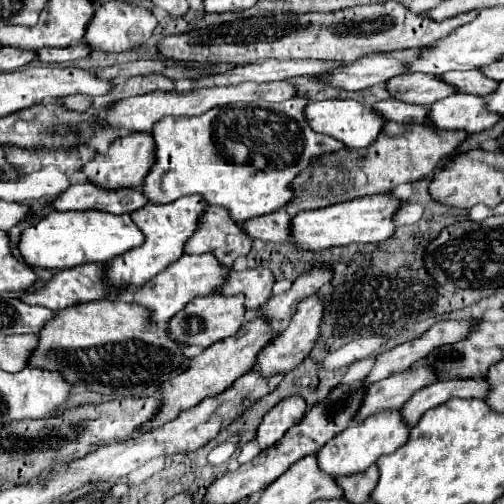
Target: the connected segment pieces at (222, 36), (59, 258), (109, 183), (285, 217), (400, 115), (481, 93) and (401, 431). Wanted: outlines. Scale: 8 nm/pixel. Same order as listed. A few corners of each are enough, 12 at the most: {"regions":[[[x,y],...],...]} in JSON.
{"regions":[[[400,3],[282,13],[166,35],[162,59],[352,63],[472,21]],[[52,211],[20,235],[26,265],[110,261],[144,241],[130,215]],[[150,133],[118,137],[82,165],[90,183],[136,189],[154,165]],[[284,209],[244,221],[250,239],[288,241],[290,215]],[[396,99],[372,105],[386,121],[422,123],[428,109]],[[478,69],[440,75],[458,93],[486,97],[496,81]],[[400,411],[352,423],[316,453],[322,471],[360,473],[408,441]]]}

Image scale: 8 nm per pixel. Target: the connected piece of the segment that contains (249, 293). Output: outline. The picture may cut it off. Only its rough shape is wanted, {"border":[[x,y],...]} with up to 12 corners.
{"border":[[266,267],[230,269],[218,293],[242,293],[244,307],[258,309],[272,295]]}

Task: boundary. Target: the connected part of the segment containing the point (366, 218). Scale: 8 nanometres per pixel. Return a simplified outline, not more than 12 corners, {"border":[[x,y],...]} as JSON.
{"border":[[368,195],[292,219],[302,251],[392,237],[402,201]]}

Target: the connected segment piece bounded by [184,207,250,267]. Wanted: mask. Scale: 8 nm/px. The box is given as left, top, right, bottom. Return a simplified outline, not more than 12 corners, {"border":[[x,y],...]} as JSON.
{"border":[[206,207],[184,253],[232,267],[250,241],[226,209]]}

